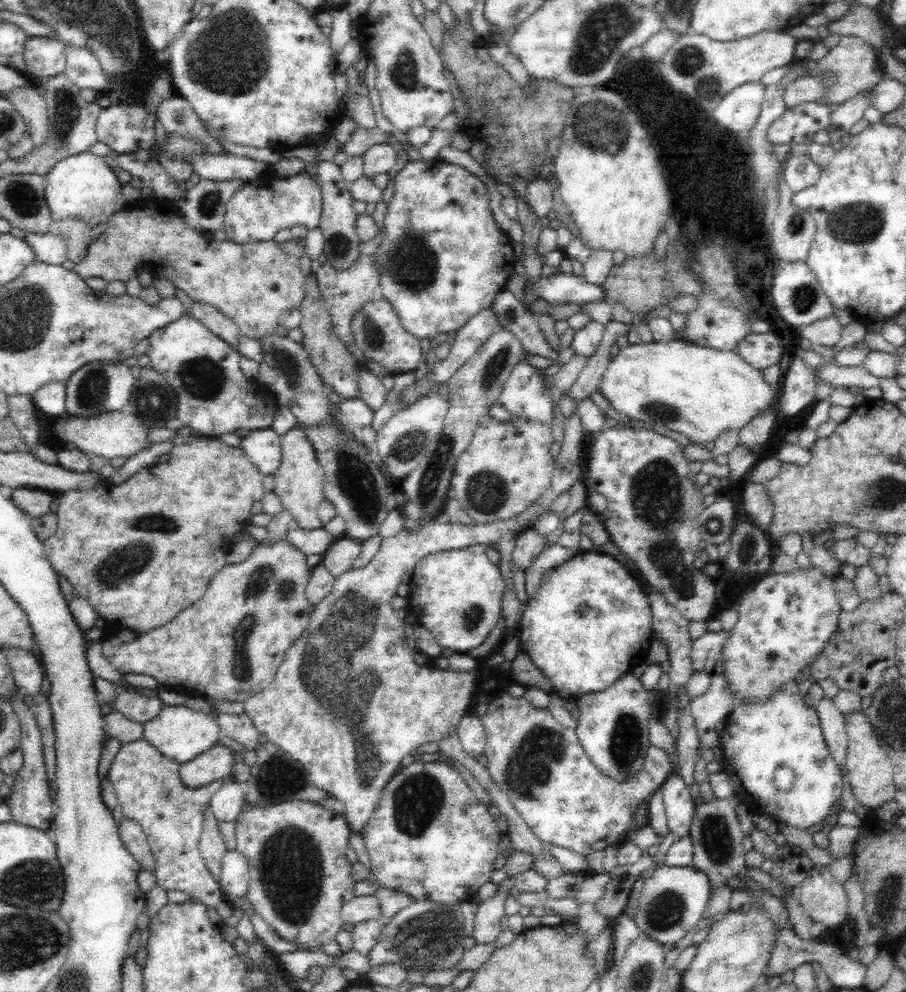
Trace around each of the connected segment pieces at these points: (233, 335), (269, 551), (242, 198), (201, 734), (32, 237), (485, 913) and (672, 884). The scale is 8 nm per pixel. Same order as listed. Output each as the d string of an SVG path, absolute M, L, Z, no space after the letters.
M192 300L191 310L190 316L200 321L212 334L225 340L232 348L238 348L241 332L234 321L214 309L212 304Z
M288 511L279 512L266 527L269 533L267 540L258 543L247 560L223 566L200 600L165 625L139 633L132 642L122 642L118 637L107 634L100 642L102 655L122 674L147 674L167 688L190 688L196 694L214 700L244 702L252 694L270 686L286 652L307 627L313 607L305 595L312 567L306 562L307 556L286 541L293 520Z
M305 170L295 176L280 177L266 186L258 179L244 181L228 201L224 226L226 240L236 244L269 241L283 228L302 225L306 230L318 228L322 216L322 191Z
M162 706L152 720L142 723L142 738L150 742L166 758L180 764L190 762L198 754L212 748L221 737L216 716L186 706Z
M54 229L46 234L28 232L24 240L32 247L35 258L40 262L58 266L66 262L66 241Z
M514 876L505 878L497 888L496 893L485 901L480 901L475 914L474 930L472 937L478 944L493 942L503 930L500 920L505 914L505 902L510 896L510 890L515 886Z
M663 864L644 881L634 921L641 934L645 934L665 946L671 946L683 938L686 932L695 928L696 923L702 919L702 914L706 912L708 900L710 900L710 879L704 871L696 869L694 865L668 866Z

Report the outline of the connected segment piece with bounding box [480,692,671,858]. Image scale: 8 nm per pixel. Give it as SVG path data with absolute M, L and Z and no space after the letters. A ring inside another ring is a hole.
M507 692L498 694L480 717L486 733L484 754L492 780L508 796L514 808L520 813L530 830L541 840L562 848L569 848L576 854L594 857L606 846L615 846L622 839L633 817L636 807L644 799L660 789L661 784L670 776L671 762L666 752L651 745L647 750L642 770L630 780L616 782L604 776L586 756L575 729L564 727L544 708L532 706L526 698L516 698Z

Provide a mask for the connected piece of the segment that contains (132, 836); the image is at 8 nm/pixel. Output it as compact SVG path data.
M124 818L119 824L119 835L128 852L138 861L142 869L154 873L156 859L150 851L143 828L131 818Z

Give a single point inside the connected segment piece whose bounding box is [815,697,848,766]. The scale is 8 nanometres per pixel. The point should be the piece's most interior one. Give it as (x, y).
(833, 722)

